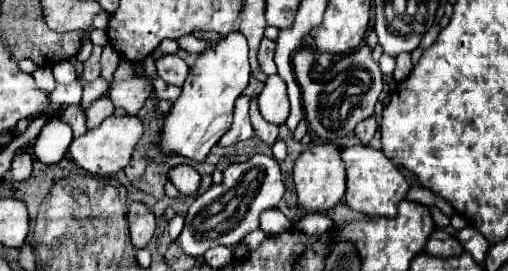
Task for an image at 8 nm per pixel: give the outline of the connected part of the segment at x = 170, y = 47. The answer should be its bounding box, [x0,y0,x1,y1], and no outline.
[152,39,178,59]

